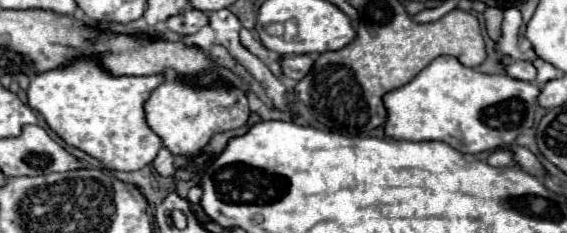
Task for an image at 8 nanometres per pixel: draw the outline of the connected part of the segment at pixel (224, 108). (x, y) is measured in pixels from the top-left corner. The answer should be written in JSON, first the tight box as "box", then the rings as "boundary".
{"box":[144,76,250,158],"boundary":[[[182,76],[168,78],[150,94],[144,110],[148,126],[162,138],[162,144],[172,154],[182,154],[186,158],[202,152],[216,132],[240,128],[250,118],[246,90],[224,78],[216,78],[210,88],[196,86]]]}

